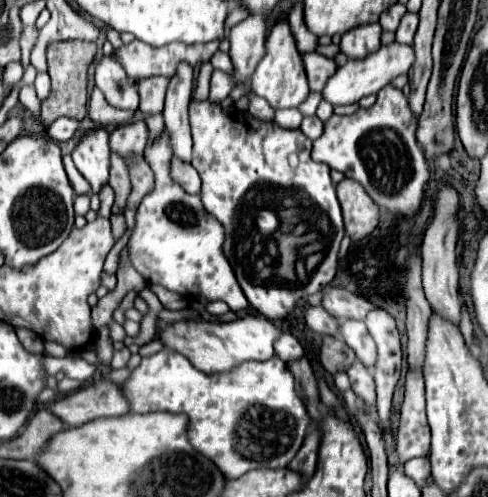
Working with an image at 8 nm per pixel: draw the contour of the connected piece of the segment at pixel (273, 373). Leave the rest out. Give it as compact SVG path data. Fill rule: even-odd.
M163 348L161 352L143 358L123 386L129 390L129 398L133 398L131 412L185 412L189 416L191 446L211 458L229 480L255 468L287 468L311 426L309 412L295 390L295 378L287 364L277 356L269 362L245 362L245 366L241 366L241 370L233 370L233 374L205 374L181 352Z

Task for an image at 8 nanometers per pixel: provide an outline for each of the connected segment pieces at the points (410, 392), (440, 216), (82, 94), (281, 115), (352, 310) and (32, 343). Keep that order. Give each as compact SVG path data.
M407 374L405 400L401 406L401 420L397 432L397 452L401 462L415 456L427 456L431 434L425 414L425 388L421 374Z
M441 190L439 198L437 198L433 222L423 238L423 250L421 250L423 252L423 292L425 292L425 298L431 306L431 310L439 318L459 326L461 302L459 302L459 290L457 290L459 272L457 272L455 244L457 244L457 192Z
M51 42L47 46L49 72L53 84L53 102L41 102L41 118L49 126L59 116L71 116L83 120L87 114L87 70L95 60L97 46L95 42Z
M277 110L275 112L275 118L273 118L281 128L289 128L289 130L295 130L301 126L301 120L303 120L303 114L299 110Z
M331 286L323 290L321 306L337 320L341 318L363 320L365 314L375 308L371 302L365 302L365 298L357 298L357 294L349 294L343 288L331 288Z
M17 328L17 338L21 340L21 344L23 344L29 352L33 352L33 354L41 354L41 352L43 352L43 338L37 336L37 334L33 334L31 330L27 330L27 328Z

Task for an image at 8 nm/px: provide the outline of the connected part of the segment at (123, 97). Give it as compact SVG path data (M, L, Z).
M105 54L95 68L95 86L105 94L105 100L121 110L137 110L139 94L127 84L127 74L113 54Z

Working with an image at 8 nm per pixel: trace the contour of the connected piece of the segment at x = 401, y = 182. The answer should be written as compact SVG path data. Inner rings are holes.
M385 86L377 94L377 102L371 108L359 108L351 116L333 114L325 122L325 130L323 130L321 138L317 138L313 142L313 160L323 162L323 164L331 166L333 170L339 170L345 176L361 182L363 188L367 190L367 194L373 196L373 202L379 208L387 208L387 210L393 210L399 214L413 214L413 210L417 210L417 206L421 204L423 186L429 180L427 160L415 140L415 130L417 130L417 118L413 118L405 94L399 88Z

